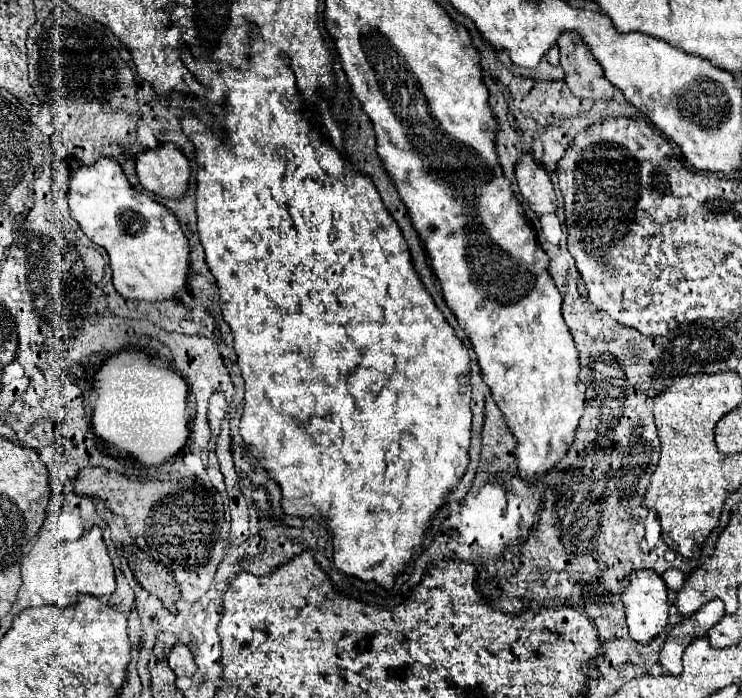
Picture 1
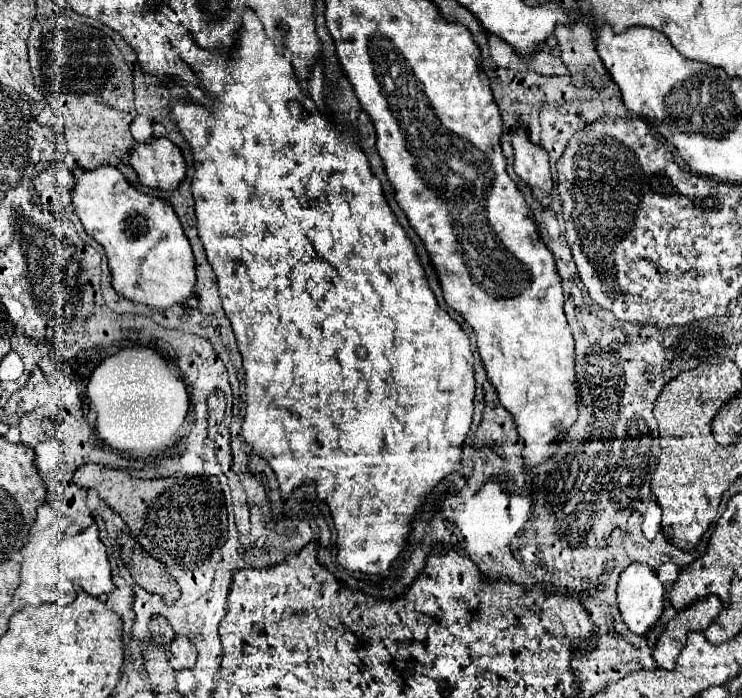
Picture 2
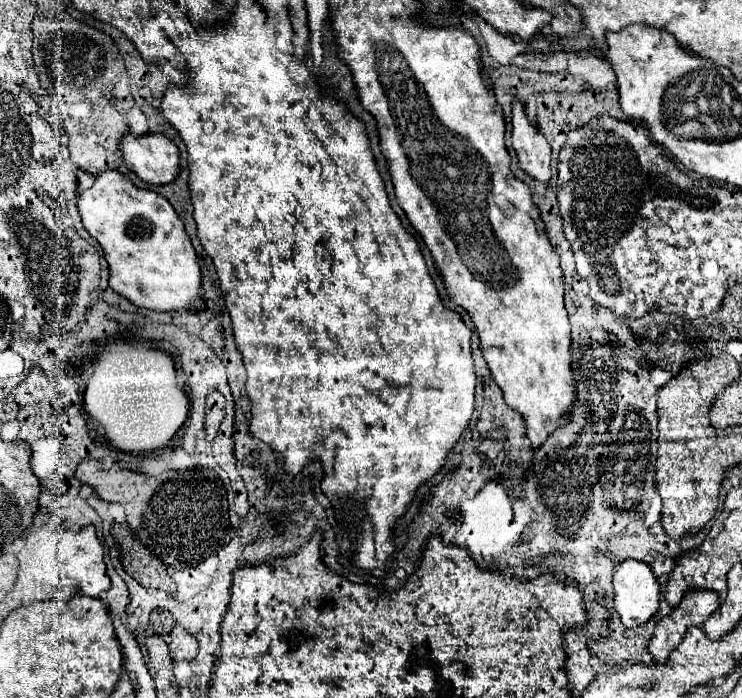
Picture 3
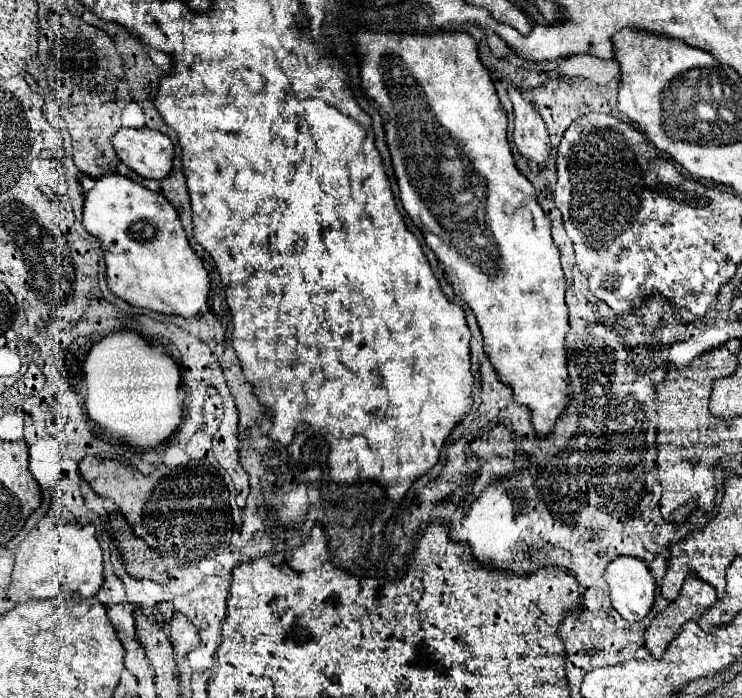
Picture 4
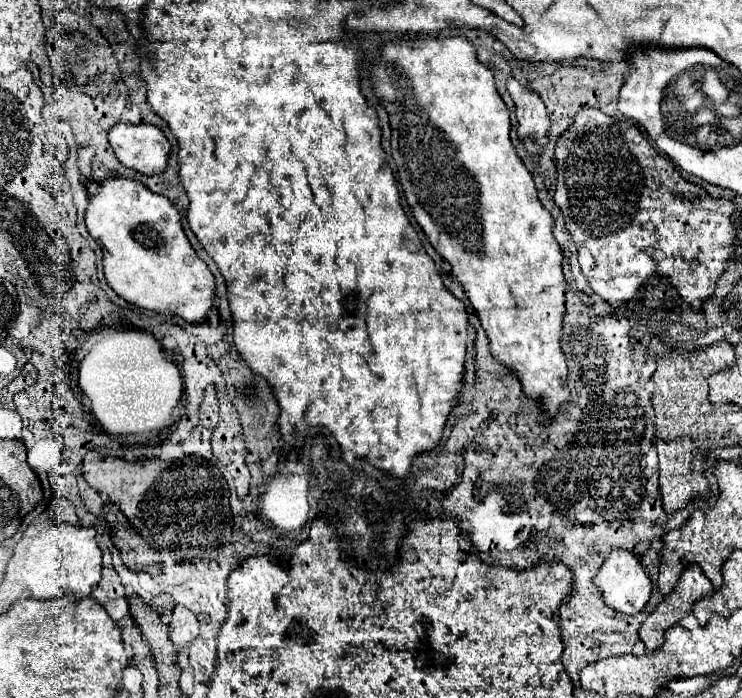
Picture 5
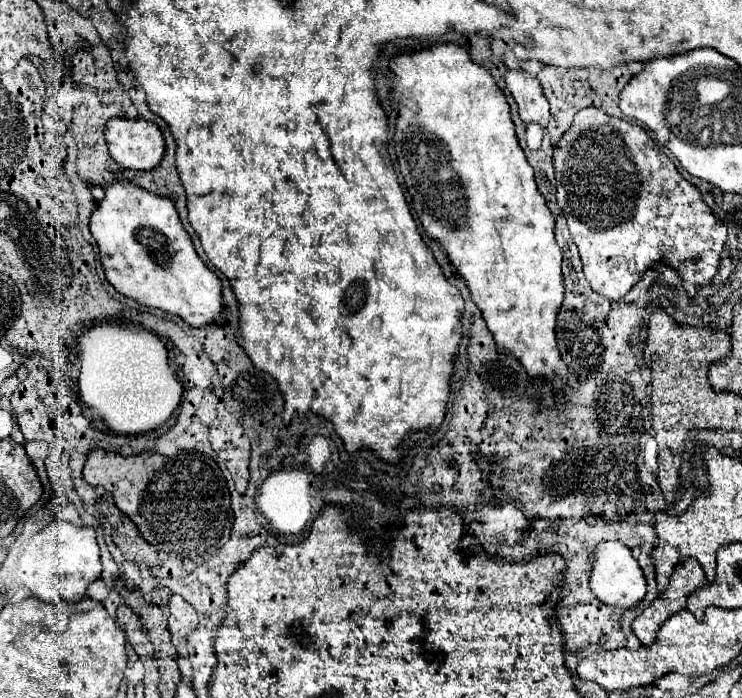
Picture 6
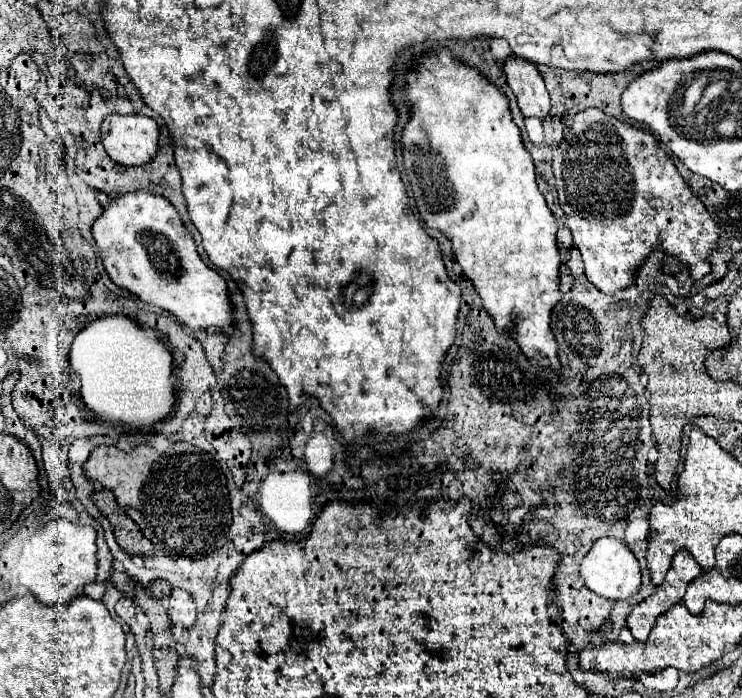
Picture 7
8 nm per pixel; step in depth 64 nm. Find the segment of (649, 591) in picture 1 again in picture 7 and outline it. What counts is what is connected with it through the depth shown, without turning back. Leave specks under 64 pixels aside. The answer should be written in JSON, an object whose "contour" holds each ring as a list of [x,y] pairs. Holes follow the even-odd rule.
{"contour":[[[600,538],[596,544],[590,548],[590,552],[584,556],[580,564],[580,574],[586,580],[588,590],[594,594],[616,602],[616,600],[628,600],[630,596],[638,594],[642,588],[642,576],[640,576],[640,566],[634,554],[626,544],[622,544],[616,538]]]}

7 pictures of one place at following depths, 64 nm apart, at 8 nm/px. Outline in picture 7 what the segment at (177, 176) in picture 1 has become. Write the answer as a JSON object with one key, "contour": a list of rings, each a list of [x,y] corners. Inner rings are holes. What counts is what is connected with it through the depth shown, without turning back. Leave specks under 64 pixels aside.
{"contour":[[[110,114],[102,122],[102,144],[108,156],[122,166],[150,164],[158,152],[160,130],[152,118]]]}

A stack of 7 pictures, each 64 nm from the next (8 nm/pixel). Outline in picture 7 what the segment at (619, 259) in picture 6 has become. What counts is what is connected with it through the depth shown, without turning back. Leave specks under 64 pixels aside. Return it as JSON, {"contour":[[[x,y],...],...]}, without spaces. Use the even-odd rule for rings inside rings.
{"contour":[[[598,108],[582,110],[574,116],[572,128],[554,150],[554,176],[558,202],[568,218],[574,244],[582,254],[586,278],[600,292],[616,294],[618,290],[628,288],[634,280],[634,274],[652,252],[676,256],[682,260],[682,266],[694,280],[710,274],[710,254],[718,246],[720,230],[700,198],[690,190],[670,156],[650,132],[644,132],[614,116],[606,116]]]}

